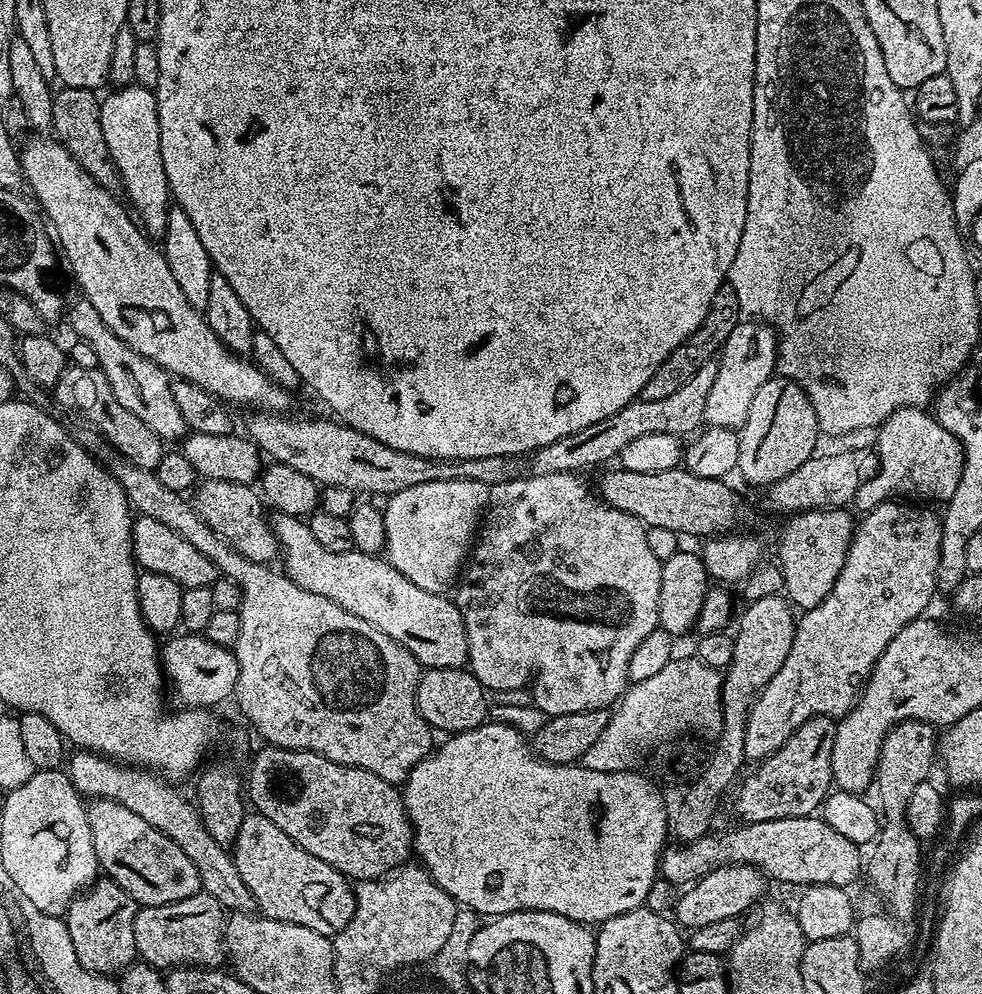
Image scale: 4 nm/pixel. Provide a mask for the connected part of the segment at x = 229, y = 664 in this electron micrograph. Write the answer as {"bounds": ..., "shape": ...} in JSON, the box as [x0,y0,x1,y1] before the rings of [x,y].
{"bounds":[162,634,238,710],"shape":[[[181,634],[173,635],[165,639],[162,644],[162,667],[167,683],[176,691],[176,696],[181,700],[184,708],[203,708],[205,710],[215,709],[215,704],[220,704],[224,699],[231,697],[236,691],[238,682],[238,658],[231,648],[218,646],[218,642],[210,642],[203,634]]]}

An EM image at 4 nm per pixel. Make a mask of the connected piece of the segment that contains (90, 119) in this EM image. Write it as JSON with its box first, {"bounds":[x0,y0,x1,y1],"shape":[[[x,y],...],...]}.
{"bounds":[51,87,120,189],"shape":[[[61,87],[59,91],[52,97],[54,118],[51,131],[55,139],[64,145],[64,149],[76,159],[82,170],[86,170],[86,174],[93,176],[104,188],[115,189],[120,184],[120,176],[110,158],[110,150],[106,150],[106,142],[102,138],[101,97],[89,88]]]}

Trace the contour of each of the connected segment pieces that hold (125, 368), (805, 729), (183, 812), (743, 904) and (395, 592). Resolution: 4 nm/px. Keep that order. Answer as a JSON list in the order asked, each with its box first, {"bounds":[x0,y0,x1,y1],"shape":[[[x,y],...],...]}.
[{"bounds":[66,298,186,441],"shape":[[[77,298],[73,304],[71,301],[66,312],[67,320],[72,327],[73,337],[84,340],[94,349],[98,368],[106,374],[106,382],[110,382],[110,390],[114,390],[116,401],[126,406],[130,414],[142,418],[142,422],[146,422],[146,426],[150,426],[150,430],[154,430],[154,434],[158,434],[161,440],[183,441],[186,429],[178,405],[174,403],[173,377],[150,358],[138,354],[138,350],[126,346],[126,342],[122,342],[122,338],[118,338],[118,334],[114,334],[114,330],[102,322],[98,310],[94,310],[88,300]]]},{"bounds":[736,716,837,824],"shape":[[[812,716],[772,756],[759,761],[736,792],[737,821],[744,824],[770,822],[778,818],[811,816],[828,799],[833,787],[832,751],[837,721],[830,716]]]},{"bounds":[66,750,256,914],"shape":[[[76,750],[73,753],[73,756],[71,753],[67,757],[66,771],[81,796],[118,802],[126,806],[126,810],[134,810],[138,818],[150,822],[154,830],[166,834],[166,838],[170,838],[170,842],[179,846],[186,858],[198,866],[201,889],[216,898],[224,910],[232,914],[248,914],[256,908],[250,890],[246,890],[238,874],[238,866],[234,866],[231,851],[210,838],[210,830],[206,830],[202,822],[199,807],[191,799],[188,801],[176,789],[179,787],[175,783],[169,782],[155,771],[131,764],[119,764],[96,752]]]},{"bounds":[675,864,766,930],"shape":[[[727,864],[716,868],[681,891],[684,893],[676,900],[675,923],[681,929],[691,930],[722,919],[743,917],[743,912],[763,896],[764,884],[766,885],[764,873],[749,864]]]},{"bounds":[270,515,468,668],"shape":[[[273,515],[270,520],[276,539],[280,542],[283,571],[302,590],[330,598],[342,610],[370,622],[374,630],[382,630],[398,646],[410,650],[424,668],[463,668],[468,662],[468,639],[462,614],[455,599],[447,595],[422,590],[398,574],[383,555],[371,556],[358,551],[333,554],[325,550],[310,534],[310,526],[298,516]]]}]

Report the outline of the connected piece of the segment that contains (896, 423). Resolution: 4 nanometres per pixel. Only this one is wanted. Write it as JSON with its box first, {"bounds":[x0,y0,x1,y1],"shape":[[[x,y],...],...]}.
{"bounds":[851,408,964,513],"shape":[[[924,408],[894,410],[894,414],[875,429],[874,436],[880,465],[874,478],[858,486],[858,494],[854,494],[851,507],[857,513],[868,512],[889,498],[907,498],[912,502],[946,502],[954,498],[958,478],[962,478],[964,469],[964,447],[946,426],[937,422],[931,411]]]}

